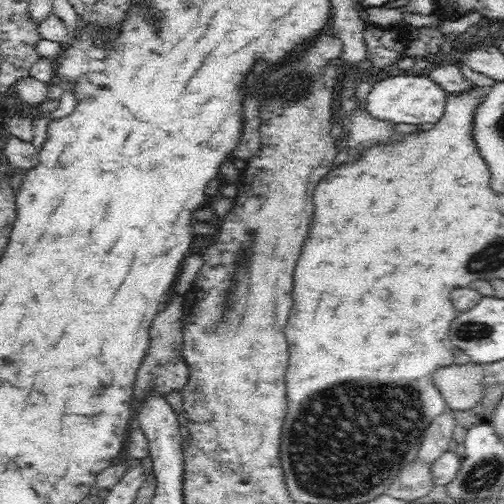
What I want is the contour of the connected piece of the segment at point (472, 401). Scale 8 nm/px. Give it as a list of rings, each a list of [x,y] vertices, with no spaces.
[[[450,364],[434,372],[434,384],[451,410],[473,409],[483,398],[484,371],[481,364]]]

